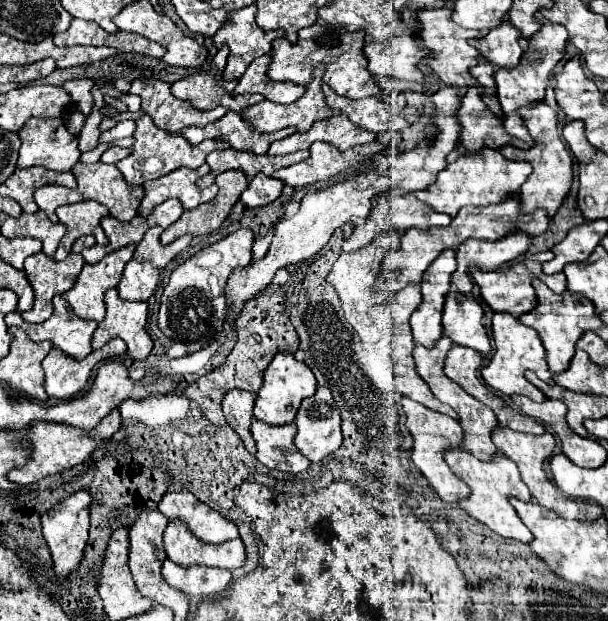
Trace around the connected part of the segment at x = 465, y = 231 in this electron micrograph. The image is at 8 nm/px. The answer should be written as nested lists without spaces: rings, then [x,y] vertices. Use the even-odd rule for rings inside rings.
[[[508,197],[500,205],[490,205],[490,207],[464,207],[460,213],[452,219],[448,227],[432,227],[428,231],[418,231],[418,229],[408,229],[404,237],[400,239],[400,247],[396,251],[390,251],[390,255],[382,261],[382,271],[378,281],[374,283],[374,293],[386,295],[386,293],[396,293],[404,289],[410,283],[420,283],[424,269],[448,247],[456,249],[460,243],[468,239],[486,239],[486,241],[498,241],[514,231],[522,231],[530,237],[542,235],[548,229],[548,217],[544,211],[536,211],[532,215],[522,215],[520,213],[520,201],[518,197]]]

